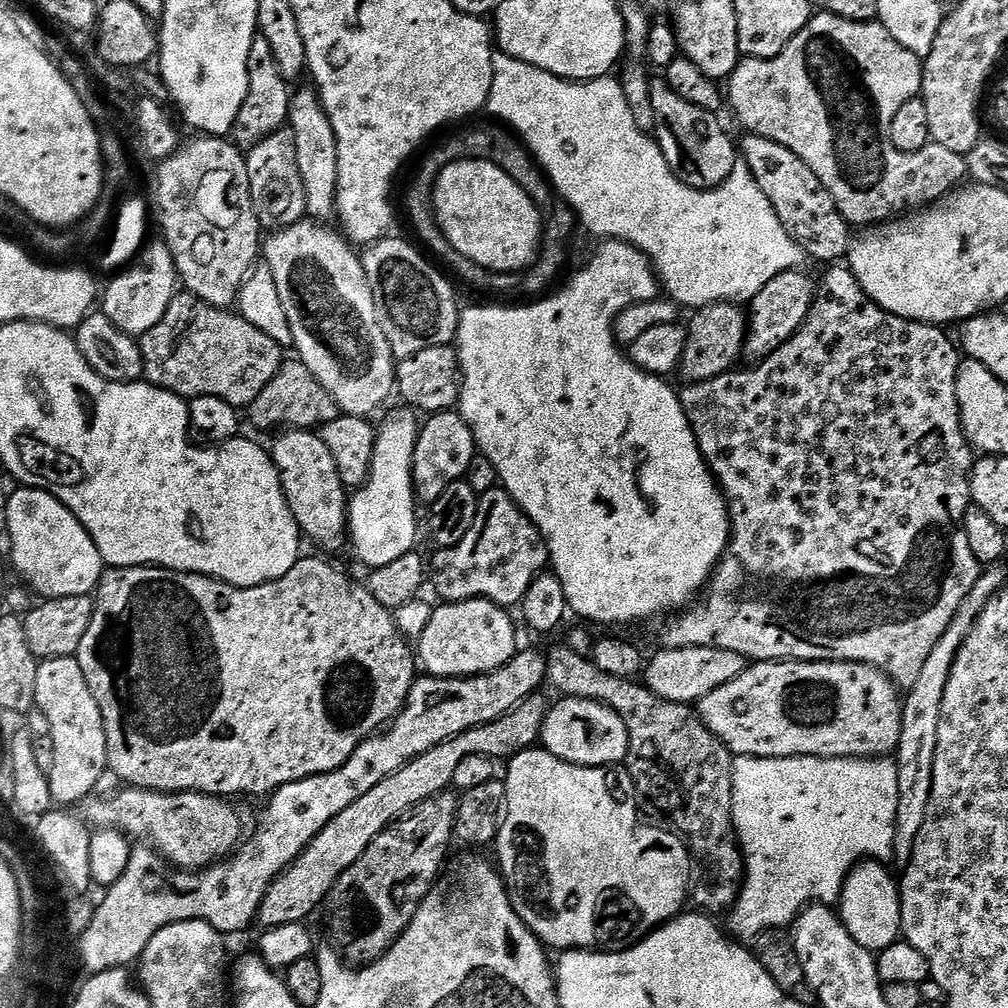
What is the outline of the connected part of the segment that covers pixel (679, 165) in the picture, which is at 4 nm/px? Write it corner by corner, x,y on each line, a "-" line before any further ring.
667,79
652,80
652,105
656,126
654,139
662,150
672,173
684,184
692,188
710,189
724,184
738,162
738,148
728,137
728,132
716,121
716,112
702,110
686,98
678,98

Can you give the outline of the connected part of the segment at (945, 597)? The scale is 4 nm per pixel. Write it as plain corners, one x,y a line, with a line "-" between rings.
832,266
832,267
829,267
829,268
832,268
832,269
830,269
830,270
829,270
829,272
828,272
828,273
826,273
826,274
825,274
825,276
824,276
824,281
823,281
823,280
822,280
822,279
821,279
821,280
820,280
820,281
819,281
819,284
818,284
818,291
817,291
817,293
816,293
816,301
815,301
815,302
814,302
814,303
812,303
812,309
811,309
811,310
810,310
810,314
809,314
809,315
808,315
808,317
807,317
807,318
806,318
806,322
805,322
805,323
804,323
804,325
802,325
802,327
800,327
800,329
798,329
798,331
797,331
797,332
795,332
795,333
794,333
794,335
792,335
792,336
791,336
791,337
790,337
790,338
789,338
789,339
788,339
788,341
787,341
787,342
786,342
786,343
785,343
785,344
784,344
784,345
782,345
782,347
780,347
780,348
779,348
779,349
778,349
778,350
774,350
774,354
770,354
770,355
769,355
769,356
768,356
768,357
767,357
767,358
765,358
765,359
764,359
764,360
762,360
762,361
760,361
760,363
759,363
759,364
757,364
757,365
755,365
755,366
748,366
748,367
745,367
745,369
746,369
746,370
745,370
745,372
740,372
740,371
741,371
741,370
733,370
733,371
731,371
731,372
727,372
727,373
726,373
726,374
722,374
722,375
721,375
721,376
719,376
719,377
718,377
718,378
714,378
714,379
713,379
713,380
703,380
703,381
702,381
702,383
701,383
701,384
688,384
688,385
687,385
687,387
685,387
685,389
686,389
686,390
685,390
685,392
683,392
683,391
681,391
681,392
680,392
680,393
679,393
679,398
680,398
680,405
682,405
682,406
683,406
683,407
684,407
684,412
685,412
685,413
686,413
686,414
687,414
687,415
688,415
688,420
689,420
689,422
690,422
690,423
691,423
691,424
692,424
692,433
694,433
694,434
695,434
695,435
696,435
696,441
697,441
697,442
698,442
698,446
699,446
699,447
700,447
700,453
702,453
702,455
703,455
703,456
704,456
704,460
705,460
705,461
706,461
706,463
708,463
708,468
709,468
709,470
710,470
710,471
712,471
712,475
713,475
713,476
715,476
715,477
716,477
716,482
717,482
717,484
719,484
719,486
720,486
720,491
721,491
721,492
723,492
723,493
724,493
724,499
725,499
725,500
727,500
727,502
728,502
728,518
729,518
729,521
730,521
730,539
729,539
729,541
728,541
728,547
727,547
727,548
725,548
725,549
724,549
724,555
723,555
723,556
721,556
721,558
720,558
720,562
719,562
719,564
717,564
717,565
716,565
716,567
715,567
715,569
714,569
714,571
713,571
713,572
712,572
712,573
711,573
711,576
710,576
710,579
709,579
709,580
708,580
708,581
707,581
707,584
708,584
708,583
709,583
709,584
708,584
708,597
706,597
706,598
705,598
705,600
700,600
700,601
698,601
698,602
697,602
697,604
696,604
696,605
694,605
694,606
693,606
693,608
688,608
688,609
686,609
686,610
685,610
685,612
680,612
680,613
678,613
678,614
677,614
677,616
672,616
672,617
670,617
670,618
669,618
669,620
668,620
668,621
666,621
666,622
665,622
665,624
664,624
664,629
662,629
662,630
661,630
661,632
660,632
660,640
661,640
661,641
660,641
660,642
659,642
659,643
660,643
660,644
661,644
661,645
663,645
663,647
666,647
666,648
685,648
685,647
686,647
686,646
710,646
710,647
711,647
711,648
721,648
721,649
722,649
722,650
734,650
734,654
742,654
742,655
743,655
743,656
744,656
744,658
745,658
745,661
748,661
748,662
779,662
779,661
781,661
781,660
799,660
799,661
801,661
801,662
827,662
827,661
830,661
830,660
837,660
837,661
838,661
838,662
846,662
846,663
847,663
847,664
869,664
869,665
870,665
870,666
871,666
871,667
872,667
872,668
877,668
877,669
878,669
878,670
879,670
879,672
884,672
884,673
886,673
886,675
887,675
887,676
888,676
888,677
889,677
889,678
891,678
891,679
892,679
892,683
893,683
893,684
895,684
895,685
896,685
896,687
897,687
897,689
900,689
900,690
907,690
907,689
910,689
910,688
912,688
912,687
913,687
913,686
914,686
914,682
916,682
916,681
917,681
917,679
918,679
918,678
919,678
919,676
921,676
921,671
922,671
922,666
924,666
924,665
925,665
925,663
926,663
926,658
928,658
928,657
929,657
929,655
930,655
930,652
931,652
931,650
933,650
933,648
934,648
934,646
936,646
936,645
937,645
937,643
938,643
938,640
939,640
939,639
940,639
940,638
942,638
942,634
945,634
945,632
946,632
946,630
947,630
947,627
948,627
948,626
950,626
950,622
952,622
952,621
954,621
954,616
955,616
955,614
956,614
956,613
957,613
957,612
958,612
958,608
959,608
959,606
961,606
961,605
962,605
962,602
964,602
964,601
965,601
965,599
966,599
966,596
967,596
967,595
968,595
968,593
969,593
969,592
970,592
970,590
974,590
974,586
975,586
975,585
976,585
976,583
977,583
977,582
978,582
978,578
979,578
979,577
980,577
980,573
981,573
981,571
982,571
982,564
981,564
981,563
980,563
980,562
979,562
979,561
978,561
978,560
976,560
976,558
975,558
975,556
974,556
974,552
973,552
973,550
970,550
970,541
969,541
969,540
968,540
968,539
966,539
966,530
965,530
965,529
964,529
964,519
965,519
965,518
966,518
966,510
967,510
967,509
968,509
968,507
969,507
969,506
970,506
970,482
969,482
969,481
968,481
968,479
969,479
969,478
971,478
971,477
972,477
972,466
973,466
973,463
974,463
974,452
973,452
973,449
972,449
972,448
971,448
971,447
970,447
970,445
969,445
969,443
968,443
968,440
967,440
967,438
965,438
965,437
964,437
964,428
963,428
963,427
962,427
962,425
961,425
961,424
960,424
960,407
959,407
959,406
958,406
958,394
957,394
957,393
956,393
956,379
957,379
957,378
958,378
958,366
959,366
959,365
960,365
960,362
961,362
961,359
962,359
962,352
961,352
961,349
960,349
960,348
959,348
959,347
958,347
958,344
957,344
957,341
956,341
956,344
955,344
955,342
954,342
954,341
952,341
952,340
951,340
951,338
950,338
950,337
948,337
948,336
947,336
947,334
946,334
946,333
944,333
944,332
947,332
947,331
945,331
945,329
944,329
944,328
943,328
943,327
940,327
940,326
937,326
937,325
935,325
935,324
923,324
923,323
922,323
922,322
918,322
918,321
917,321
917,320
907,320
907,319
906,319
906,318
898,318
898,317
897,317
897,316
895,316
895,315
894,315
894,314
890,314
890,313
889,313
889,312
887,312
887,311
886,311
886,310
882,310
882,306
878,306
878,305
877,305
877,304
875,304
875,302
874,302
874,301
873,301
873,300
872,300
872,299
871,299
871,298
869,298
869,296
867,296
867,295
866,295
866,294
865,294
865,292
864,292
864,291
863,291
863,290
862,290
862,286
861,286
861,285
860,285
860,283
859,283
859,282
858,282
858,278
854,278
854,274
853,274
853,273
852,273
852,270
851,270
851,268
849,268
849,267
847,267
847,266

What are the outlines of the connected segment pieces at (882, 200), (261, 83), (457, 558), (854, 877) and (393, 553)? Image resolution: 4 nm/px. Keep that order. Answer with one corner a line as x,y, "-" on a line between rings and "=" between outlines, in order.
820,12
813,15
812,19
808,21
808,25
788,43
786,50
782,50
782,54
769,60
741,59
726,81
726,100
727,103
728,100
732,103
732,108
736,111
741,126
745,128
743,130
745,133
770,138
774,142
786,146
786,150
798,154
798,158
802,158
802,162
806,162
806,166
810,166
810,170
814,170
814,174
818,174
818,182
822,182
822,186
826,186
826,190
830,190
838,210
844,215
844,219
848,221
849,225
871,226
883,224
905,214
927,208
930,204
935,204
937,200
947,196
949,192
961,187
968,176
966,157
962,154
954,154
954,150
929,146
917,152
899,152
894,146
894,142
890,142
888,137
890,121
894,119
894,114
898,114
899,108
905,102
910,102
920,96
923,77
924,66
921,57
910,54
910,50
906,50
906,46
894,42
894,38
890,38
890,34
878,22
863,24
846,18
838,18
829,12
=
257,34
250,42
246,102
242,102
242,110
238,110
238,118
230,133
231,139
241,149
247,150
265,140
267,136
281,131
288,123
288,107
292,105
292,97
289,81
282,78
282,70
278,70
278,62
274,62
270,42
=
495,487
479,493
478,514
474,514
474,526
470,526
470,534
466,534
458,546
433,551
432,560
430,556
430,588
432,584
441,601
489,600
500,608
512,610
515,604
516,607
523,605
530,582
534,582
534,578
549,567
548,544
536,523
518,507
505,488
=
865,860
852,869
840,891
838,915
859,946
878,954
901,939
900,889
883,863
=
407,406
399,407
383,413
384,421
376,428
368,481
355,489
348,501
350,548
352,544
357,558
368,564
369,569
386,566
417,547
416,520
412,517
412,455
418,435
418,416

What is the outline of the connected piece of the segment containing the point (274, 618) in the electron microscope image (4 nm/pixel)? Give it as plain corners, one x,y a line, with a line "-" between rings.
305,555
296,561
296,565
289,572
282,574
282,578
272,580
268,584
259,584
253,588
236,588
232,584
224,584
221,580
214,580
211,576
196,576
192,572
175,572
169,568
113,568
109,567
100,578
100,586
94,593
94,614
90,618
90,627
82,637
82,646
78,646
76,660
82,666
82,674
86,674
86,686
90,686
90,694
94,694
94,702
98,702
98,710
102,710
102,722
106,730
106,746
108,747
108,766
111,775
124,780
125,785
134,788
149,788
152,792
202,792
205,796
219,796
221,798
233,798
232,796
264,796
276,791
284,784
305,780
318,774
326,774
338,770
358,750
363,740
370,739
385,726
396,719
396,715
404,708
406,698
410,694
412,684
418,675
418,660
414,655
414,648
404,641
400,628
396,625
393,613
363,583
351,580
344,572
339,572
332,564
319,560
316,556

